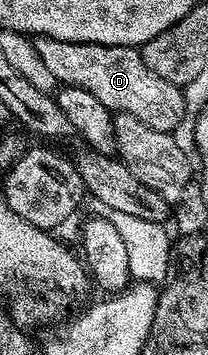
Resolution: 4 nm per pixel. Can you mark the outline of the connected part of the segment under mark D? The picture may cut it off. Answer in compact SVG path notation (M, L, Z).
M38 36L32 38L32 43L39 59L43 59L43 65L51 71L54 82L78 85L81 89L91 91L91 95L95 95L95 99L99 99L99 103L103 103L103 107L114 114L130 113L155 131L173 133L185 113L187 98L182 86L159 79L159 75L155 75L155 71L143 63L140 48L71 43Z

